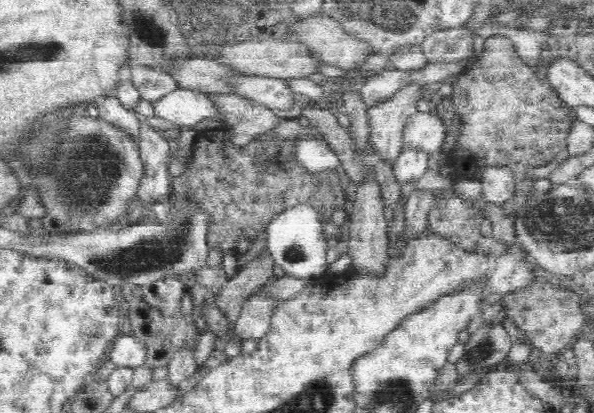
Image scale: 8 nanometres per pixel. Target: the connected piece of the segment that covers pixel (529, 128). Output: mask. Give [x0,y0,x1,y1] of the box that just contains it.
[448,33,577,215]

